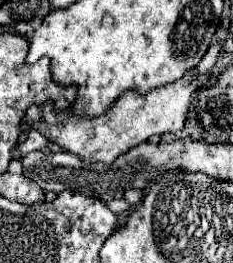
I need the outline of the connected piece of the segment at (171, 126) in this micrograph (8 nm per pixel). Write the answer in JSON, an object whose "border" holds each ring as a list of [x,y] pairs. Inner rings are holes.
{"border":[[[190,71],[182,79],[166,87],[154,89],[144,97],[134,91],[128,91],[108,109],[106,115],[92,121],[76,119],[76,115],[72,115],[70,109],[54,113],[52,105],[46,103],[42,105],[42,109],[36,107],[28,109],[28,125],[32,129],[38,129],[50,143],[56,143],[64,151],[78,155],[84,163],[96,163],[96,161],[112,163],[118,155],[124,155],[128,149],[140,145],[142,141],[148,141],[148,137],[152,135],[180,131],[184,127],[186,113],[192,105],[192,95],[196,93],[198,87],[206,85],[206,81],[208,77],[194,77],[194,73]],[[40,113],[42,113],[42,121],[40,121]]]}

